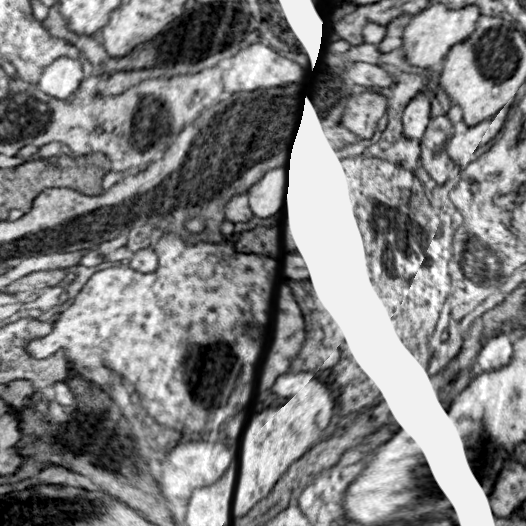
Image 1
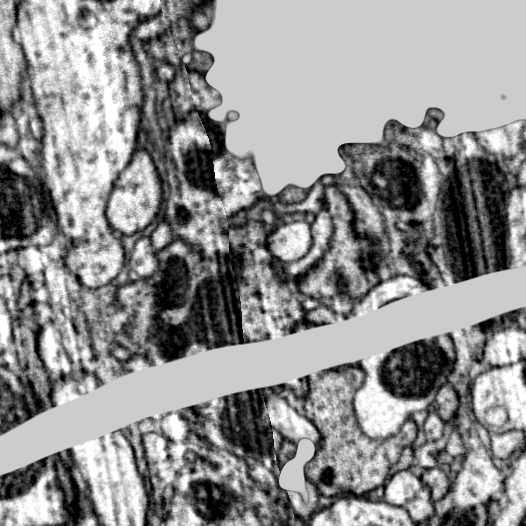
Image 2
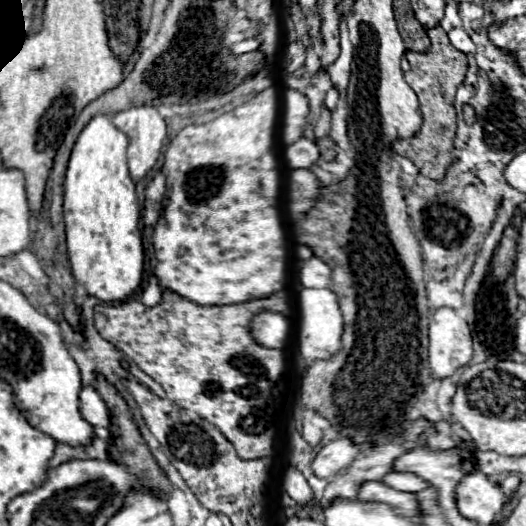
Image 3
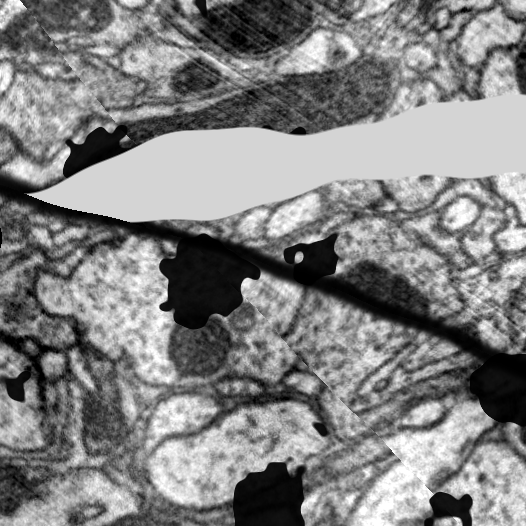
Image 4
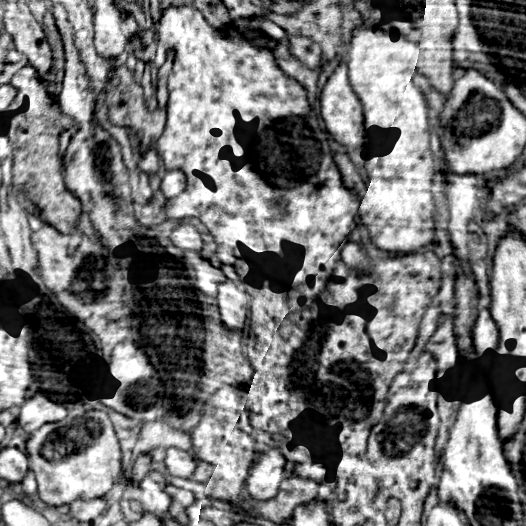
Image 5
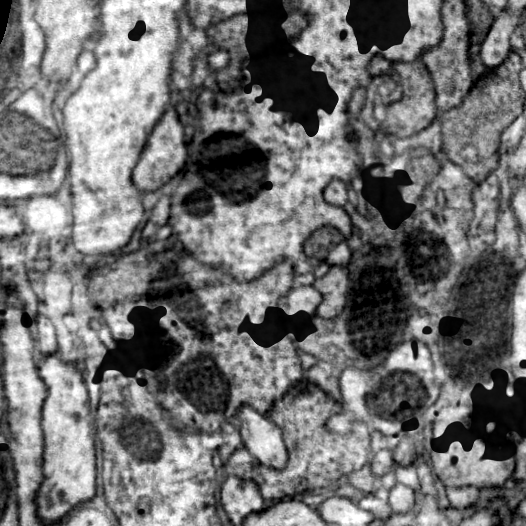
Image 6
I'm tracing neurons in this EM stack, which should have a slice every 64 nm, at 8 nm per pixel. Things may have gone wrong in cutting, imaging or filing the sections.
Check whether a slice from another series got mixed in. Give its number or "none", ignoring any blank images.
none

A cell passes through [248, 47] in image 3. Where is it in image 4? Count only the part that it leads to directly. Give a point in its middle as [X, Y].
[77, 365]

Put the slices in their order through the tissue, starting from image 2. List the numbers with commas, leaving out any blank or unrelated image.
2, 6, 5, 4, 1, 3

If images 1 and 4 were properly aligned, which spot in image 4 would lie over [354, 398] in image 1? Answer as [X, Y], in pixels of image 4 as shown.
[347, 425]

